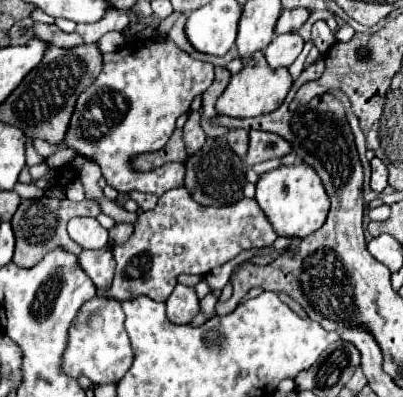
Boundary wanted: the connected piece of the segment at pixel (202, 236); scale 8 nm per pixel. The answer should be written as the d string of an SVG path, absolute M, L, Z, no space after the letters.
M183 186L167 190L153 210L139 214L133 236L113 248L117 270L109 294L115 300L145 294L157 302L165 302L179 274L205 276L243 250L271 246L275 238L277 234L253 198L241 198L235 204L215 208L193 202Z

